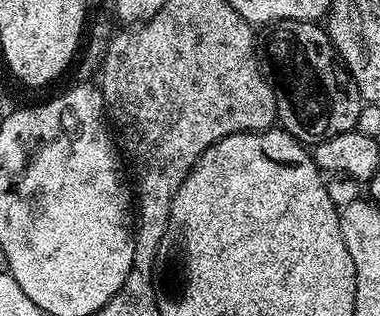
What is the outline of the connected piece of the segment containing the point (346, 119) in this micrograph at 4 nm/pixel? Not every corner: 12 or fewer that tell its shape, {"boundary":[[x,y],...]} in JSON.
{"boundary":[[319,22],[257,42],[277,122],[318,144],[355,129],[364,100]]}

